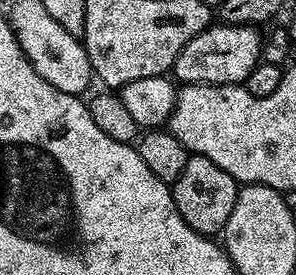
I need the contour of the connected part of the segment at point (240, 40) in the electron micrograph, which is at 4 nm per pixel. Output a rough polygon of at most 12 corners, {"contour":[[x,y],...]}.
{"contour":[[211,25],[176,57],[179,84],[245,84],[253,26]]}

